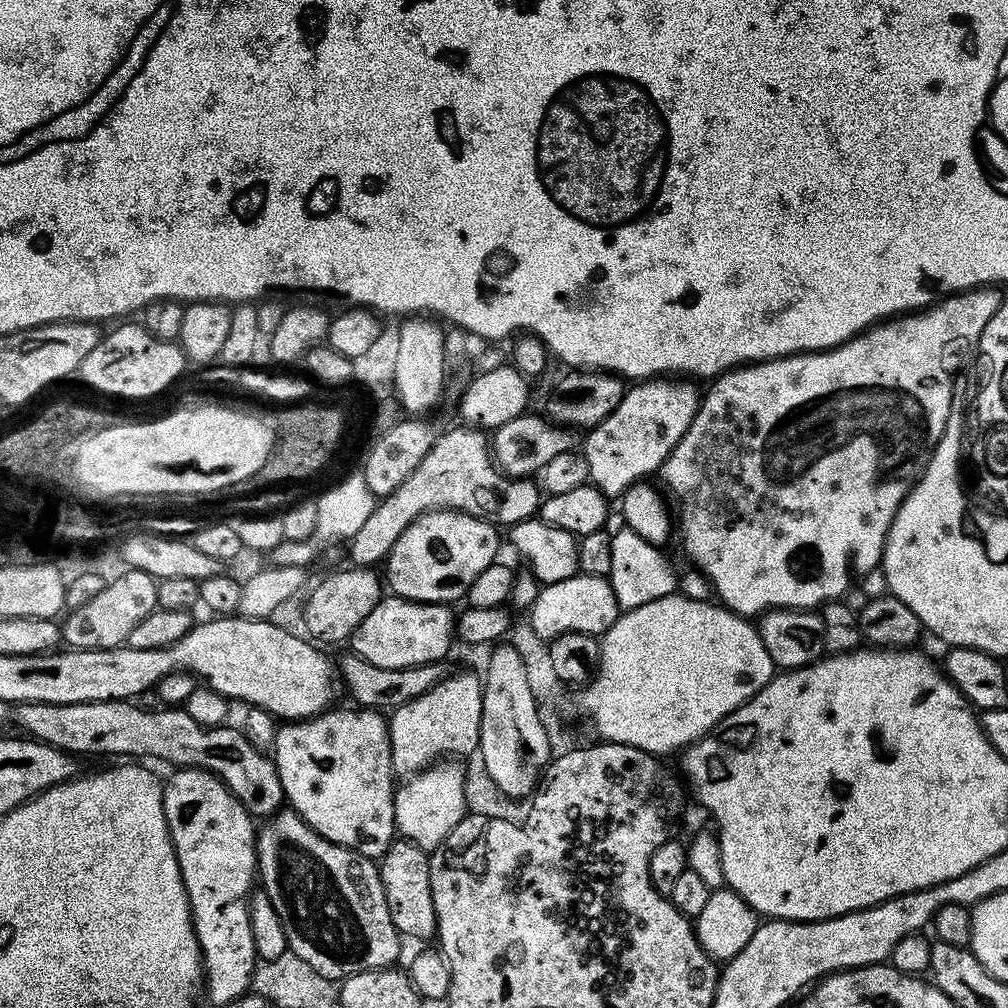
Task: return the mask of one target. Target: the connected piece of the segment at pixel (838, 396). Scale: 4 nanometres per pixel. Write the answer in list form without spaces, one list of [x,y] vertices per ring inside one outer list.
[[[996,286],[957,292],[955,296],[945,296],[927,308],[874,324],[837,348],[828,348],[825,352],[797,352],[794,356],[779,356],[777,360],[758,360],[723,372],[709,383],[712,385],[708,392],[706,388],[703,393],[694,422],[690,422],[678,446],[674,446],[671,454],[664,459],[658,479],[664,483],[663,491],[670,500],[672,495],[671,503],[678,517],[680,548],[685,558],[712,583],[713,590],[720,595],[717,596],[719,603],[729,612],[756,618],[769,608],[816,610],[831,600],[841,599],[845,595],[843,592],[851,586],[855,572],[865,574],[883,561],[884,543],[894,522],[894,514],[927,468],[936,443],[942,438],[948,421],[953,419],[952,379],[963,366],[964,359],[975,353],[982,330],[986,330],[986,322],[990,322],[1000,309],[1000,292],[1001,289]]]

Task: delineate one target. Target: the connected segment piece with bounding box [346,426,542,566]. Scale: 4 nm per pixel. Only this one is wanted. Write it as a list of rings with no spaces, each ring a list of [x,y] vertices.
[[[459,427],[440,432],[414,472],[373,507],[358,534],[347,541],[348,556],[352,559],[349,561],[353,565],[379,565],[402,530],[427,512],[464,512],[497,526],[511,526],[537,515],[542,499],[542,492],[536,489],[537,481],[505,476],[492,459],[489,437],[481,429]]]

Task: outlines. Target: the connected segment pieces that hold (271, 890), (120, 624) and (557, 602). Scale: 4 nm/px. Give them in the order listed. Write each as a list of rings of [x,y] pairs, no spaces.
[[[291,810],[274,812],[261,824],[264,825],[259,825],[256,833],[258,880],[265,894],[269,896],[274,910],[277,911],[278,918],[284,924],[285,938],[288,943],[287,951],[298,955],[307,965],[312,966],[318,974],[324,975],[326,979],[335,982],[343,980],[344,977],[350,974],[358,974],[362,970],[378,970],[379,968],[393,967],[399,958],[400,931],[394,926],[394,922],[390,922],[390,906],[386,906],[386,894],[382,890],[382,878],[380,877],[377,861],[371,856],[360,856],[353,848],[338,846],[334,842],[322,838],[322,834],[318,834],[297,812]]]
[[[124,570],[117,580],[109,579],[101,593],[94,594],[90,602],[79,604],[63,617],[63,643],[72,650],[121,647],[127,641],[130,630],[134,630],[142,618],[156,611],[156,586],[157,581],[150,574],[135,570]]]
[[[577,574],[566,578],[566,582],[554,582],[541,587],[538,598],[532,604],[532,628],[544,642],[555,640],[565,632],[585,632],[599,637],[619,618],[622,609],[615,597],[607,576]]]

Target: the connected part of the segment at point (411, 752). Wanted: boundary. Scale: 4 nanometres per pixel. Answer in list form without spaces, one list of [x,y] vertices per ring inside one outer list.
[[[453,671],[445,680],[422,694],[422,698],[414,698],[414,702],[406,702],[406,706],[391,709],[387,722],[393,773],[397,777],[409,778],[441,758],[464,758],[460,756],[468,756],[471,752],[473,755],[480,746],[483,693],[484,685],[477,673],[475,676],[472,672]]]

